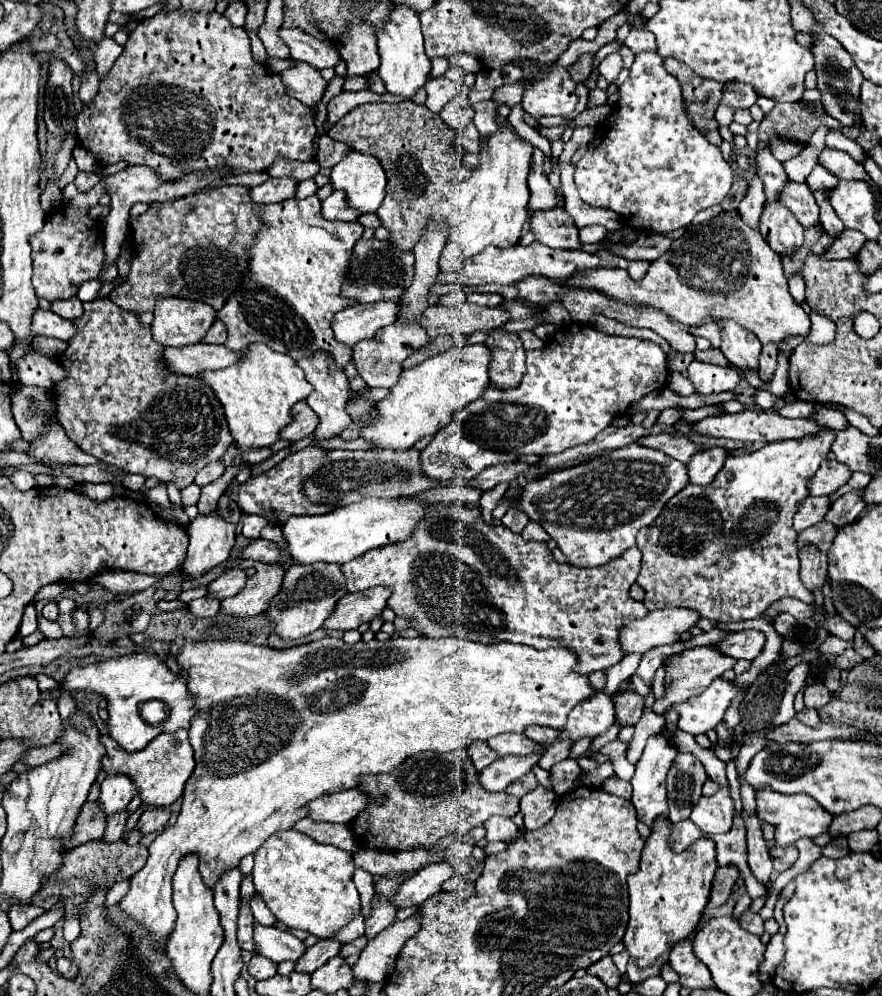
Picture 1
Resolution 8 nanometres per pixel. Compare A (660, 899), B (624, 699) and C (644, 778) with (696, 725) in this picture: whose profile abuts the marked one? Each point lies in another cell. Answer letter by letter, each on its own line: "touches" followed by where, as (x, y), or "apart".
A: apart
B: apart
C: touches (678, 716)

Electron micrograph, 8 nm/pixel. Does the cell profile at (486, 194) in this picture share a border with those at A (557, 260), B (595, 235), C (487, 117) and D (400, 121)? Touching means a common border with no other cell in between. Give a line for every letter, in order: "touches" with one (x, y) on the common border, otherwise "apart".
A: touches (477, 253)
B: apart
C: touches (490, 132)
D: touches (466, 177)

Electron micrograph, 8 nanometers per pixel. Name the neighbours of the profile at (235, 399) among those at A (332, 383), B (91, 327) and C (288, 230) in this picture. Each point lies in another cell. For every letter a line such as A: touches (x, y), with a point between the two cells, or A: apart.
A: touches (305, 378)
B: touches (221, 406)
C: touches (269, 348)

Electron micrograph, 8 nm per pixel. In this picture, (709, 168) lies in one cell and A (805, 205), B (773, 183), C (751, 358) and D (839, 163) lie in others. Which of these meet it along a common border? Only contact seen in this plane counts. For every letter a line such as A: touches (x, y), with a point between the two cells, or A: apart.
A: apart
B: apart
C: apart
D: apart

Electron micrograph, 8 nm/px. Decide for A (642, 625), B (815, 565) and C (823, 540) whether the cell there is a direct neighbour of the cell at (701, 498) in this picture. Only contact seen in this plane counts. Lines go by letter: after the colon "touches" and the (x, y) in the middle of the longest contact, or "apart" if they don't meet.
A: touches (679, 606)
B: touches (799, 575)
C: touches (796, 541)

